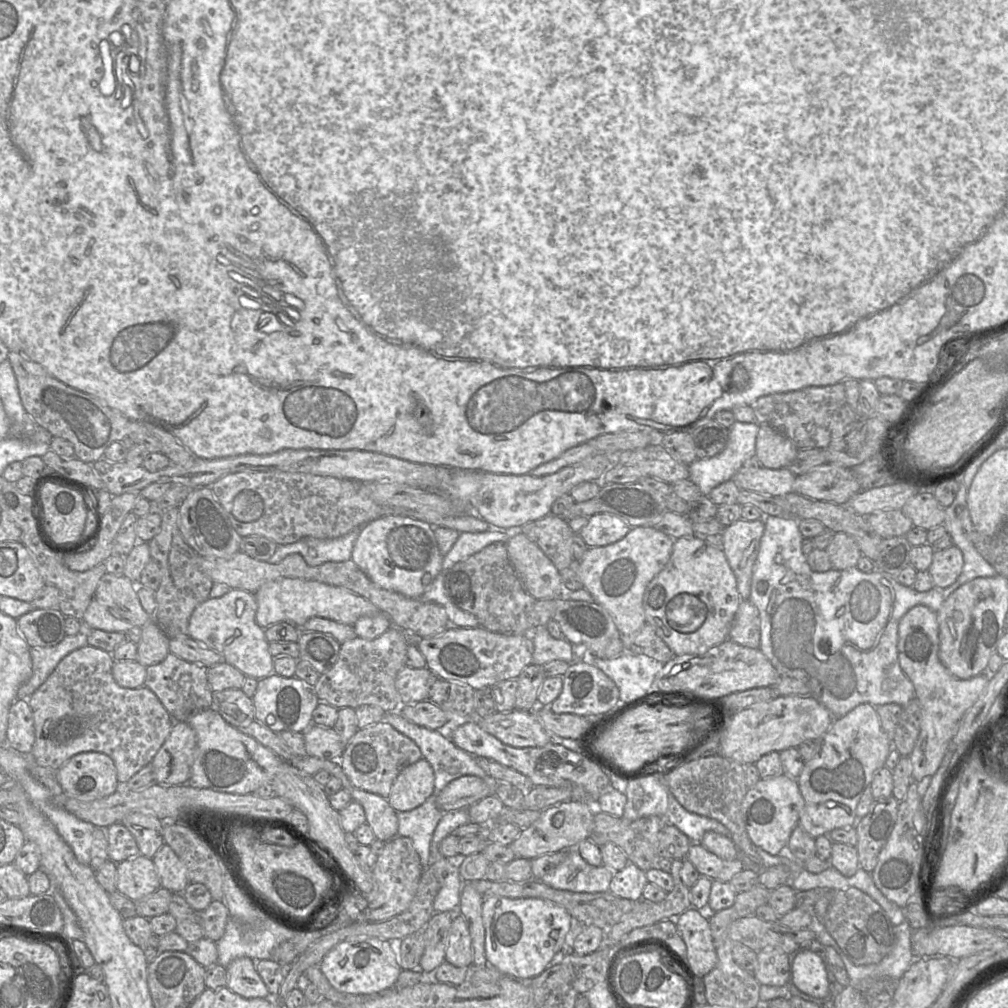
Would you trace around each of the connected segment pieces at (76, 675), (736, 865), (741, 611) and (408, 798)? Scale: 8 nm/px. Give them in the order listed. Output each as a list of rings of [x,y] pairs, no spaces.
[[[86,645],[79,649],[76,649],[66,655],[56,666],[54,671],[49,675],[46,681],[28,697],[28,703],[31,707],[34,717],[35,728],[35,741],[30,756],[37,764],[52,768],[53,770],[59,769],[66,761],[72,756],[82,752],[102,752],[110,756],[117,769],[117,778],[120,783],[129,781],[141,768],[151,763],[156,753],[159,751],[165,740],[169,736],[172,727],[175,723],[174,719],[159,700],[157,695],[146,686],[139,688],[125,688],[120,686],[114,679],[112,674],[112,668],[114,665],[114,658],[112,653],[104,651],[100,648],[95,648],[90,645]]]
[[[691,843],[686,858],[701,876],[729,883],[744,869],[741,859],[724,860],[709,852],[701,843]]]
[[[741,600],[728,638],[745,647],[760,647],[759,612],[749,600]]]
[[[422,757],[399,773],[392,784],[388,802],[396,812],[413,810],[432,795],[434,782],[433,768]]]

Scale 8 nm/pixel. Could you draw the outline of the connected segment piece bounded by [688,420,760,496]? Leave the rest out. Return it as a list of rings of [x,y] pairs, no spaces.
[[[735,422],[728,428],[725,448],[710,458],[696,459],[688,465],[691,480],[707,496],[718,485],[730,480],[756,451],[757,422]]]

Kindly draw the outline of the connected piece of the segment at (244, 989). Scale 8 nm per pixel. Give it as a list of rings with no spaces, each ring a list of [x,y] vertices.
[[[249,957],[234,959],[227,967],[227,987],[245,998],[270,998],[264,981]]]

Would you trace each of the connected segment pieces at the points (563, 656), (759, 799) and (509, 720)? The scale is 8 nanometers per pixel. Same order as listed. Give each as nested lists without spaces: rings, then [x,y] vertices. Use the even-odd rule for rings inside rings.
[[[545,626],[531,629],[531,639],[534,644],[532,663],[544,665],[553,660],[563,660],[569,664],[573,662],[573,647],[566,639],[555,639]]]
[[[781,773],[778,776],[760,779],[755,786],[747,790],[742,805],[745,827],[751,842],[775,856],[787,846],[793,829],[799,824],[804,799],[797,779]]]
[[[533,711],[495,712],[476,721],[484,731],[512,747],[543,747],[551,742]]]

